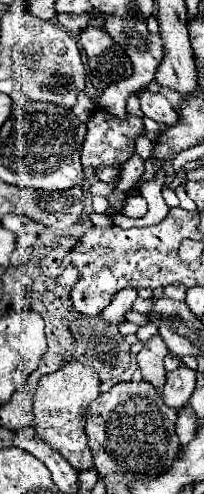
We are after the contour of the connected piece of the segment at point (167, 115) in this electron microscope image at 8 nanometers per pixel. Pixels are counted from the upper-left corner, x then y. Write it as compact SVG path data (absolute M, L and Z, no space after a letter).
M138 93L140 99L140 109L146 117L164 123L164 125L172 125L178 121L174 107L168 103L168 99L160 93Z

